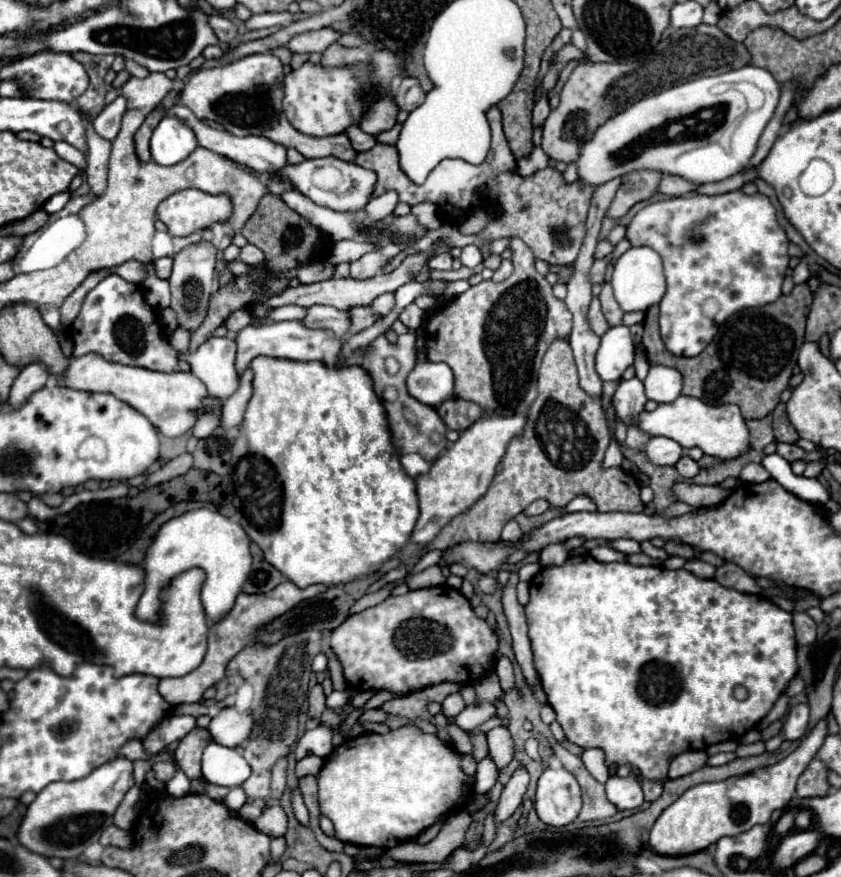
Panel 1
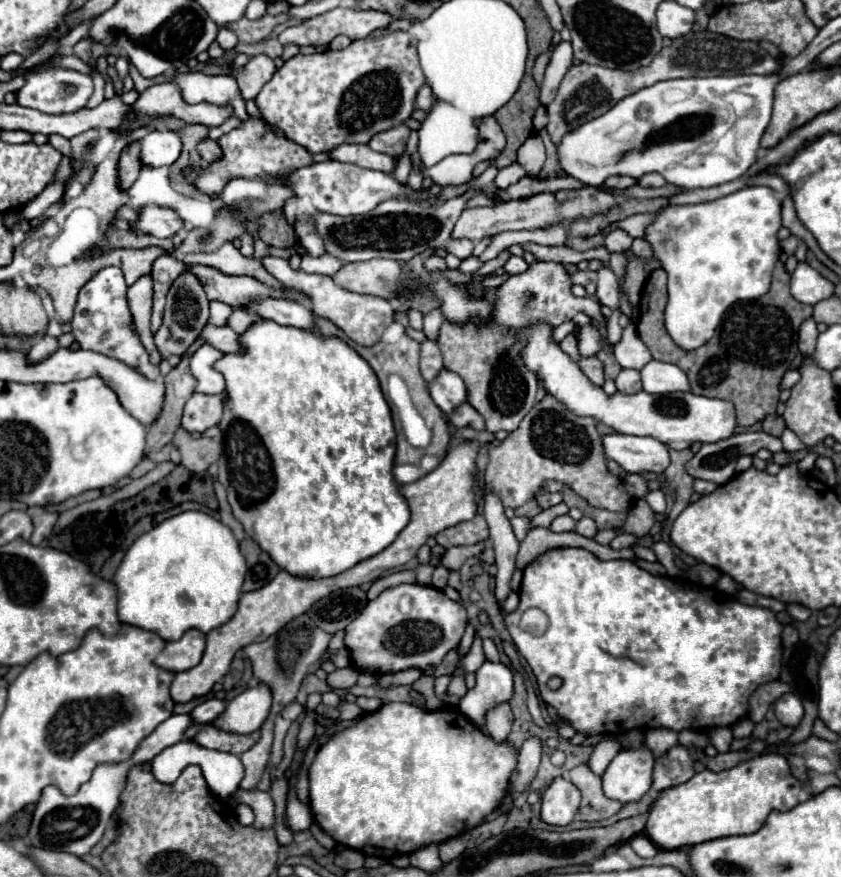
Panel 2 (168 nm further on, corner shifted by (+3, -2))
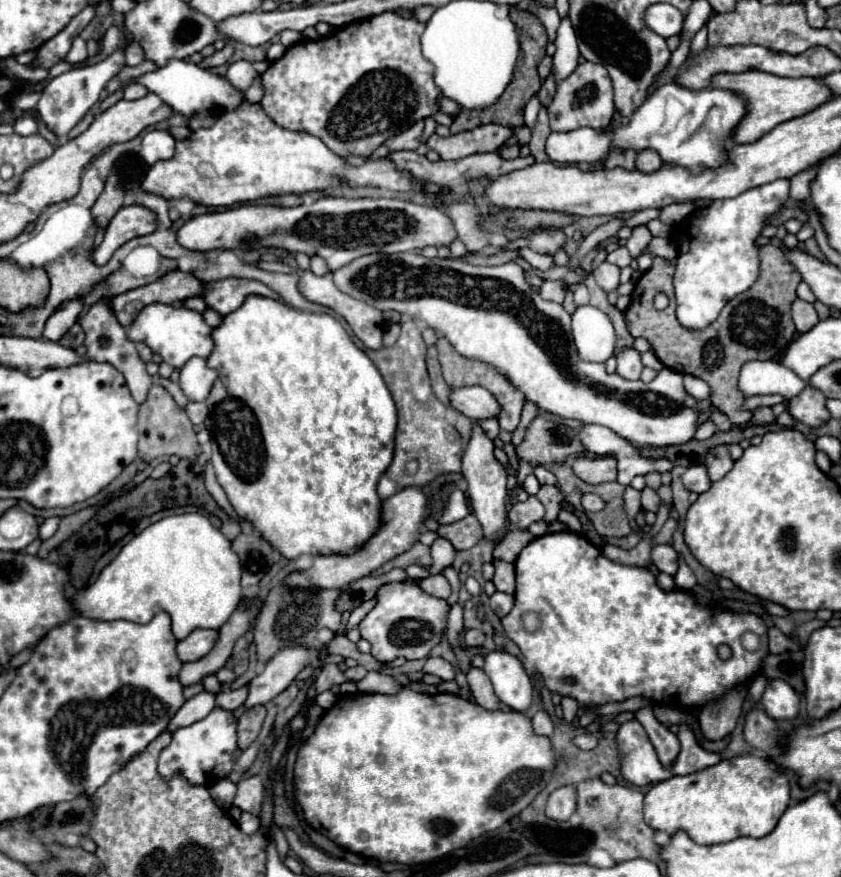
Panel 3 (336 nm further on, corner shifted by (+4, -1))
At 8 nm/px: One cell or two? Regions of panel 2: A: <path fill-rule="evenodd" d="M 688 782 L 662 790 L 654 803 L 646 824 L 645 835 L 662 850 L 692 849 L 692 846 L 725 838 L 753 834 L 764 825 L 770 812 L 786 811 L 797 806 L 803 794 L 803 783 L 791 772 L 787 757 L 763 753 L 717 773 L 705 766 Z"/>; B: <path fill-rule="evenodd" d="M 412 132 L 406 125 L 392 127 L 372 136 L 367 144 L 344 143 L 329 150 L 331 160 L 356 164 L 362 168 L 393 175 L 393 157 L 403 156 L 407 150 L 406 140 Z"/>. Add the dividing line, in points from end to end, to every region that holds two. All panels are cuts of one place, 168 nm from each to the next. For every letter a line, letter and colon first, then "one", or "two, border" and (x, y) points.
A: one
B: two, border (366, 145), (379, 153), (386, 153), (392, 157)

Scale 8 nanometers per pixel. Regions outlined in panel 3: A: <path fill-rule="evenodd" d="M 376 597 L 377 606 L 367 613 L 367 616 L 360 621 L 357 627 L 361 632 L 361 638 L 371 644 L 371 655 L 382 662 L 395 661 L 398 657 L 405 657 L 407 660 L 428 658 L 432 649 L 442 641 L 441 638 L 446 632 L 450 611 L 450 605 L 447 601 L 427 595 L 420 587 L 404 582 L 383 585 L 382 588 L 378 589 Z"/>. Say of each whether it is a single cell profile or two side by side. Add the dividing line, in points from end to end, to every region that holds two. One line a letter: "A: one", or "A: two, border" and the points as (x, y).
A: one

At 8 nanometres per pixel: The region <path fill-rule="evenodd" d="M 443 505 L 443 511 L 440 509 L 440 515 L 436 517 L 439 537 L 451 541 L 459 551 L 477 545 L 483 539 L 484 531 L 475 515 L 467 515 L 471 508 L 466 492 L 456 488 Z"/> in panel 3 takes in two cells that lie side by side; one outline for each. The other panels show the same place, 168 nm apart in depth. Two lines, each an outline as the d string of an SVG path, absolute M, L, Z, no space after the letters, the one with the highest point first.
M456 488L448 495L448 499L443 503L443 511L440 509L440 515L436 517L437 525L449 525L466 517L471 511L468 496Z
M466 515L449 525L437 525L436 529L440 538L451 541L454 549L459 551L471 549L484 537L483 528L475 515Z

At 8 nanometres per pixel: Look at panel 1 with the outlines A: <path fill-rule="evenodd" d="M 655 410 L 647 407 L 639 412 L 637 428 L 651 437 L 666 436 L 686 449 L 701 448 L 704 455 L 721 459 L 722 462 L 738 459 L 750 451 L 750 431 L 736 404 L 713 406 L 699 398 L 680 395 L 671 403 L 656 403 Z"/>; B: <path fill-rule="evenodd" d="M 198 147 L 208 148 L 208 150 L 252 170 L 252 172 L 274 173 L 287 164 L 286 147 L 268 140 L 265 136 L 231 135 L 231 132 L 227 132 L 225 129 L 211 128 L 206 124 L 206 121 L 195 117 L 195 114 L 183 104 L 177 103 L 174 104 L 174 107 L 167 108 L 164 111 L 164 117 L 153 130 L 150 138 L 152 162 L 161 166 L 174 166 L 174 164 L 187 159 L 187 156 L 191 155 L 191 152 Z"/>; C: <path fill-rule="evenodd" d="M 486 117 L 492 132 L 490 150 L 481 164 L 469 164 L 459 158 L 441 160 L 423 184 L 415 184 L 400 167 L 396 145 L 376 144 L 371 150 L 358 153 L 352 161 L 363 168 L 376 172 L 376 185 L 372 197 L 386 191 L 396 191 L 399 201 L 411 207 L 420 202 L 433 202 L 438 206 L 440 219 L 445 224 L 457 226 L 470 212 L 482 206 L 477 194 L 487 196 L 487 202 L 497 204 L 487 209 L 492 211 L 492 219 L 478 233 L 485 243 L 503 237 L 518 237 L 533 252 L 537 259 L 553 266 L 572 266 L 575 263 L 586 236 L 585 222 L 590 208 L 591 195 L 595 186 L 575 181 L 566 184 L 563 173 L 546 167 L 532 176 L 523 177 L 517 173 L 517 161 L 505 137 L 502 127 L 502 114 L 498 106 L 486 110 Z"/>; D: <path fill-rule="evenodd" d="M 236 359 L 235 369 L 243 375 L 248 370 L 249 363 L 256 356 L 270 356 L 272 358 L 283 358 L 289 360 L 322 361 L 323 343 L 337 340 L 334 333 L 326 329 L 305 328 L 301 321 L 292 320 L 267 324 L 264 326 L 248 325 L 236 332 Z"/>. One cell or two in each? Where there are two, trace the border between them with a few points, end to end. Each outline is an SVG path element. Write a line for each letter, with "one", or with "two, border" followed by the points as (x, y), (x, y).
A: one
B: two, border (164, 116), (173, 115), (183, 120), (193, 130), (198, 146)
C: one
D: one

